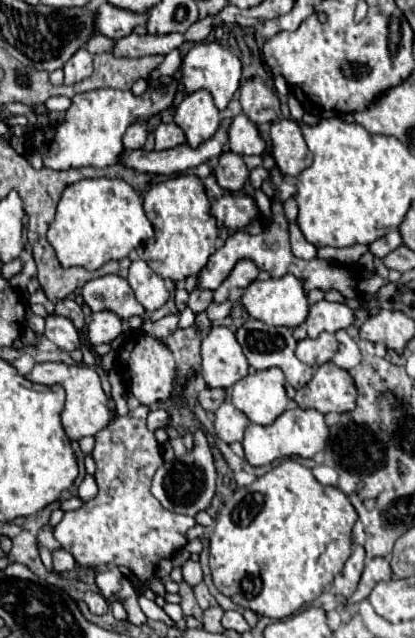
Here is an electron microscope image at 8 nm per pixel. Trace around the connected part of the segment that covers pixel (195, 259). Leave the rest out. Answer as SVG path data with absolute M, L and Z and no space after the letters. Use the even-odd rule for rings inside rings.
M177 175L163 183L151 185L143 207L153 223L155 235L151 245L137 249L139 257L163 279L183 281L197 275L205 267L209 255L215 253L215 241L219 235L217 223L209 215L209 199L201 179L195 175Z

